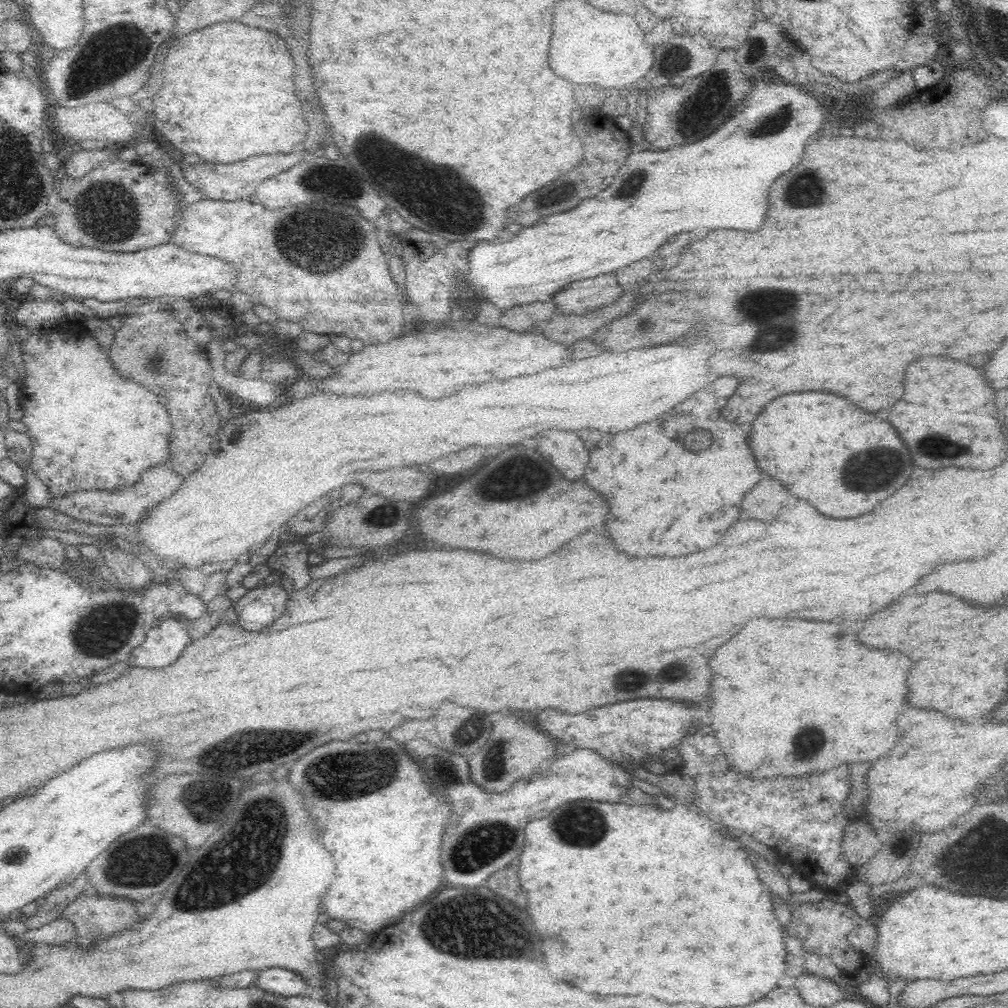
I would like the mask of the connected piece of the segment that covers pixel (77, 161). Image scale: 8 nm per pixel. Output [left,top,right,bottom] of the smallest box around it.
[65,147,118,178]

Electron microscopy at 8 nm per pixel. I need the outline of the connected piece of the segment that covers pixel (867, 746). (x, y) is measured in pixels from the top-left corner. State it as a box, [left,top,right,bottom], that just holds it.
[710,618,912,778]

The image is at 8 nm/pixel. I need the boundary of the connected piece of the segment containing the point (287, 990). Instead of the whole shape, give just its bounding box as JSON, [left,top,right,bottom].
[254,967,311,997]

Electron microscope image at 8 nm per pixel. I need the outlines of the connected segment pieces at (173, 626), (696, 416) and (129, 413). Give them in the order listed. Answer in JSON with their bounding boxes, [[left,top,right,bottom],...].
[[128,616,192,668],[586,376,760,556],[20,331,172,500]]

